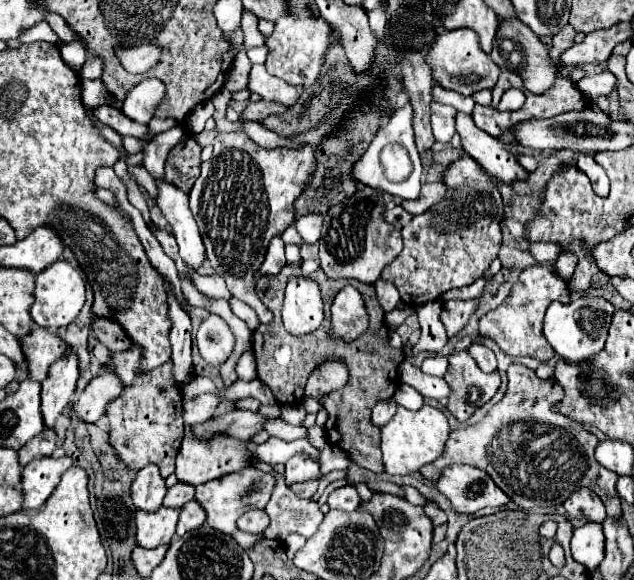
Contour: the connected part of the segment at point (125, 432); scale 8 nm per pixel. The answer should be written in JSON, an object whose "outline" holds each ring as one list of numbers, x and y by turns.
{"outline":[[133,346,125,352,111,354,109,368,113,368,125,382,123,394,113,400,107,406,107,418,109,418,109,442,115,448,117,456,133,470,141,470,147,464,157,464,161,468,161,476,167,478,171,472,175,472,175,458,177,450,183,440,183,394,181,386,177,386,173,378,173,360,169,360,165,366,159,366,157,370,145,370,145,374,137,374,137,362,141,360,141,346]]}

